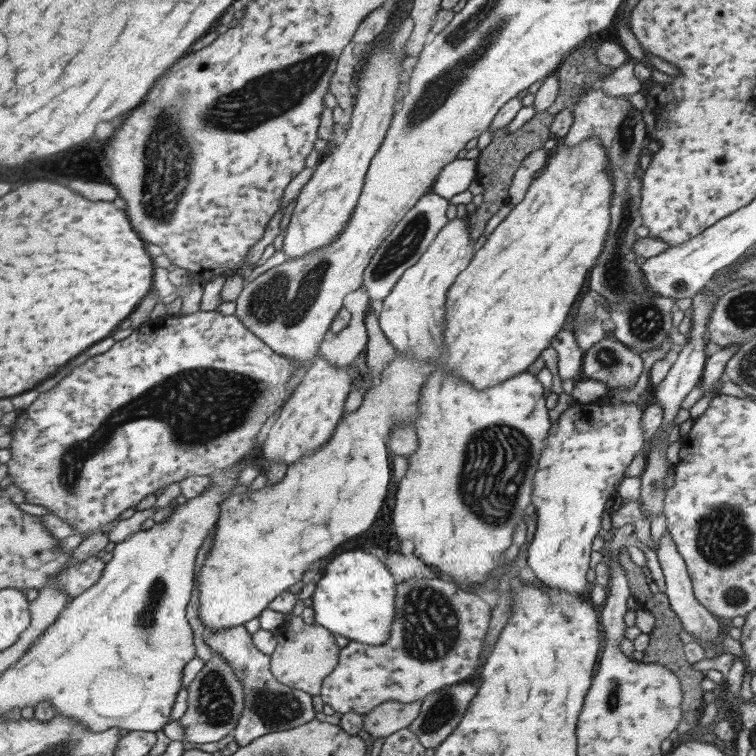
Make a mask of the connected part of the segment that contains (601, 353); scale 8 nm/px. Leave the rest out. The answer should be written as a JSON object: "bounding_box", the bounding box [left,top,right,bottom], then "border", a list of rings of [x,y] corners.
{"bounding_box":[582,338,644,390],"border":[[[607,338],[583,354],[582,376],[605,382],[609,390],[630,388],[644,370],[642,360],[630,347]]]}

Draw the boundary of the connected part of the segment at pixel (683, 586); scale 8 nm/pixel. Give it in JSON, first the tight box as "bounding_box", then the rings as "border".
{"bounding_box":[656,530,720,643],"border":[[[669,530],[665,536],[660,539],[660,543],[657,544],[659,549],[656,552],[660,563],[660,566],[664,574],[664,584],[666,584],[666,592],[664,598],[669,601],[671,605],[671,611],[676,614],[678,620],[681,621],[683,630],[696,636],[697,640],[703,640],[703,642],[715,643],[718,634],[720,634],[720,624],[718,620],[714,618],[714,615],[698,602],[698,599],[693,593],[693,586],[685,565],[684,559],[678,554],[676,545],[670,537]]]}

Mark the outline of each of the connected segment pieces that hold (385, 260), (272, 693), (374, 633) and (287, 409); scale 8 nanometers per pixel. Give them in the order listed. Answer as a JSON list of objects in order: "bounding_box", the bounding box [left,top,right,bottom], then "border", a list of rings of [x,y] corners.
[{"bounding_box":[362,192,449,301],"border":[[[427,192],[418,202],[403,216],[403,219],[394,227],[382,244],[378,247],[376,254],[372,257],[370,264],[366,266],[362,274],[362,288],[368,292],[370,300],[384,301],[384,298],[392,292],[396,282],[402,274],[419,262],[422,253],[430,246],[436,235],[448,224],[446,210],[449,200],[438,196],[434,192]]]},{"bounding_box":[204,625,315,748],"border":[[[244,625],[219,631],[210,631],[205,628],[204,639],[213,654],[219,654],[229,662],[243,688],[243,711],[233,730],[235,742],[240,748],[270,732],[290,730],[315,718],[312,695],[304,691],[297,692],[276,680],[271,673],[271,655],[264,654],[255,647],[252,635],[246,631]]]},{"bounding_box":[310,550,396,644],"border":[[[362,550],[338,554],[324,568],[324,575],[315,586],[310,605],[317,624],[364,644],[382,644],[388,640],[395,614],[396,582],[376,556]]]},{"bounding_box":[262,357,352,466],"border":[[[316,357],[290,399],[282,406],[279,418],[268,432],[262,448],[262,456],[266,462],[283,462],[290,466],[302,456],[325,446],[326,440],[330,440],[341,422],[345,402],[352,390],[352,379],[346,374],[349,368],[350,365],[337,366]]]}]

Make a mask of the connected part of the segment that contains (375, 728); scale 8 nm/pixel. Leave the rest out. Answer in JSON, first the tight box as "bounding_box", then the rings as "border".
{"bounding_box":[363,700,422,744],"border":[[[387,700],[382,704],[379,704],[374,710],[371,710],[368,714],[364,714],[363,725],[365,730],[369,732],[373,738],[373,744],[376,740],[386,739],[387,736],[398,732],[403,728],[406,728],[419,714],[421,709],[422,700],[415,700],[414,702],[394,702],[393,700]]]}

